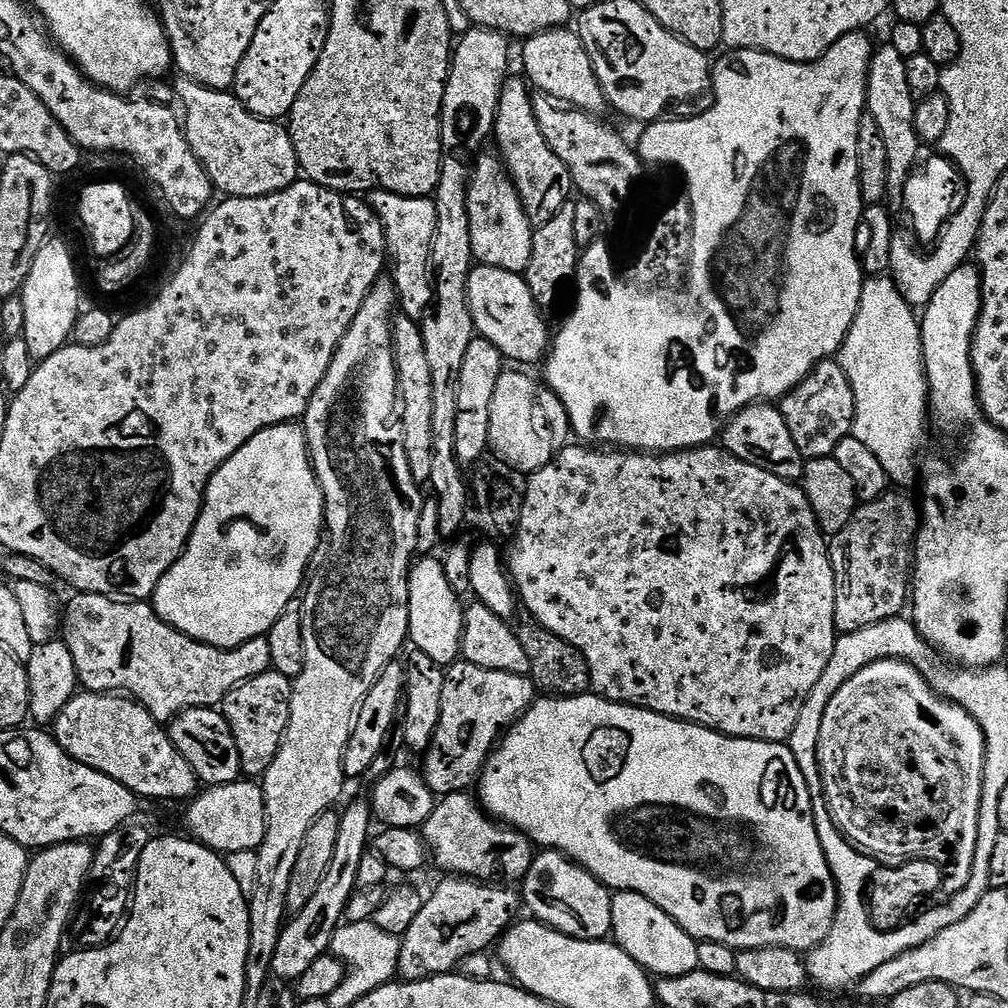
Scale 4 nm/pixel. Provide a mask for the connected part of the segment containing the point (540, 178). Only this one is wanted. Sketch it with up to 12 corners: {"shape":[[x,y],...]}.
{"shape":[[523,79],[504,82],[494,141],[528,221],[550,222],[574,189],[546,146]]}

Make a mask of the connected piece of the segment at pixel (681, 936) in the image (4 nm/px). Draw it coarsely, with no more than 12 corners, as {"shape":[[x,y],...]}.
{"shape":[[637,892],[613,895],[612,936],[653,977],[699,969],[697,941]]}

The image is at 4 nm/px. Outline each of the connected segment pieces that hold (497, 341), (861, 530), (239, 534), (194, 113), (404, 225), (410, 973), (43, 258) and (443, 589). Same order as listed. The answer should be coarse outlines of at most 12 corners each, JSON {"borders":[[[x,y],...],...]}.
{"borders":[[[473,267],[477,333],[517,365],[550,348],[549,321],[521,273]],[[895,491],[831,537],[837,633],[909,603],[918,508]],[[303,427],[210,478],[160,616],[267,637],[325,532]],[[177,79],[184,133],[225,197],[296,183],[287,127]],[[376,190],[370,203],[398,308],[434,303],[435,199]],[[444,878],[404,932],[407,982],[455,973],[521,915],[521,893]],[[44,241],[22,289],[33,361],[73,339],[82,313],[71,250]],[[443,563],[408,573],[408,640],[441,666],[461,659],[465,605]]]}

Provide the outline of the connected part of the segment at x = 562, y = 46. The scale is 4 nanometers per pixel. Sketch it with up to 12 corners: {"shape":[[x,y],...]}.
{"shape":[[579,31],[523,41],[523,75],[561,105],[603,113]]}

